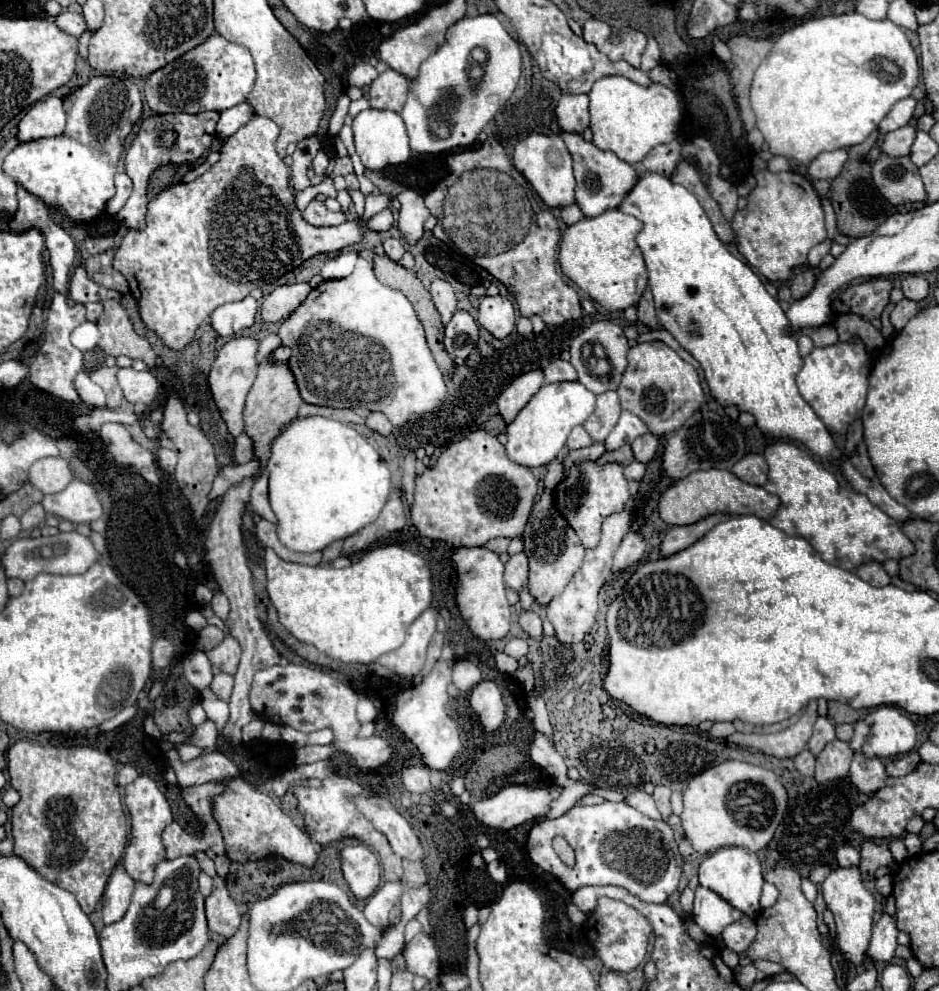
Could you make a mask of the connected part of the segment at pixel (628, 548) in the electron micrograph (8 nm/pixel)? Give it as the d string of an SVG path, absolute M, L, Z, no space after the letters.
M629 531L625 535L625 539L621 541L615 557L613 557L613 565L611 565L611 571L613 573L621 573L621 571L627 571L631 565L639 563L645 555L645 541L639 533L633 533Z

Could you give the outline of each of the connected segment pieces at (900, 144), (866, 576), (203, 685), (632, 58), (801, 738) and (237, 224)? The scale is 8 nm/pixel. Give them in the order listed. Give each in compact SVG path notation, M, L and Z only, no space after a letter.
M905 125L893 133L885 135L883 145L879 147L883 153L889 153L891 157L901 157L901 155L909 155L909 149L915 141L917 135L917 125Z
M865 563L861 567L857 567L857 577L861 577L863 581L867 581L873 587L887 587L891 585L891 577L885 573L885 569L879 563Z
M191 651L183 661L183 669L185 669L185 679L197 691L203 691L211 685L211 679L213 679L211 663L203 651Z
M587 19L583 25L583 39L593 43L601 53L605 53L611 61L627 61L633 67L639 67L641 53L645 49L645 35L641 31L623 27L611 29L607 23L597 19Z
M811 701L807 705L807 709L803 711L801 719L779 731L779 733L733 733L727 737L727 741L731 745L739 745L739 747L747 747L747 749L757 749L765 755L777 757L777 759L793 759L797 753L801 753L805 749L805 745L811 739L811 729L817 721L817 701Z
M254 114L247 125L243 125L235 135L231 135L223 143L223 147L221 147L221 159L205 175L201 175L199 179L195 179L191 183L171 185L165 191L161 191L155 199L151 199L149 205L147 205L147 225L145 225L145 229L129 229L125 233L125 237L123 237L121 247L115 251L113 267L127 279L127 283L131 287L131 293L137 299L139 315L141 315L145 327L149 331L153 331L155 335L159 335L167 347L171 347L171 349L183 349L193 339L197 327L201 323L207 323L211 311L215 311L219 305L245 299L253 289L273 283L275 279L279 279L285 273L293 271L295 267L299 267L303 261L307 261L309 257L313 257L317 253L337 253L337 251L341 251L345 247L351 247L351 245L359 243L363 239L365 231L375 231L375 233L377 231L389 231L395 225L395 213L391 209L383 209L381 213L373 215L367 221L365 219L353 219L353 221L345 221L345 223L341 223L337 227L313 227L313 225L305 223L305 219L301 217L301 211L293 203L293 189L291 189L291 183L289 183L289 167L283 163L283 159L275 151L275 139L277 139L277 135L279 135L279 127L273 121Z

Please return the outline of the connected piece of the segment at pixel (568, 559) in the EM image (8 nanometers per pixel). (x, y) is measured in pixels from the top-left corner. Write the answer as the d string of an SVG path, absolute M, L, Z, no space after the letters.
M567 447L559 451L559 455L547 465L547 477L545 477L545 491L541 495L541 501L533 507L531 517L527 521L523 541L525 541L525 555L529 559L529 593L539 605L549 605L553 597L557 597L565 585L571 581L573 573L581 567L585 549L579 541L579 537L573 533L573 529L567 525L567 521L553 509L553 485L561 481L563 477L563 459L567 455Z

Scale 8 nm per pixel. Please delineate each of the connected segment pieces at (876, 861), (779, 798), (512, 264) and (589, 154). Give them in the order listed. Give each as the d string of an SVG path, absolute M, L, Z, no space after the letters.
M873 839L863 841L863 845L861 845L861 863L859 863L859 871L861 871L863 879L875 879L877 867L891 865L891 863L895 863L895 857L887 847L879 845Z
M725 761L689 780L683 791L683 805L683 831L695 851L705 855L729 845L759 851L773 839L777 825L783 821L787 791L773 771L751 763Z
M535 205L535 213L537 213L535 223L531 225L531 231L523 239L523 243L495 257L475 259L475 265L489 271L497 281L501 281L507 287L507 291L511 291L523 317L539 315L547 325L561 325L569 319L581 317L579 295L563 279L563 275L557 271L555 265L555 249L561 239L561 229L555 215L549 209L541 209L539 205Z
M559 133L565 143L567 149L573 157L573 173L575 173L575 203L581 207L585 217L597 217L607 209L615 209L623 203L623 199L629 195L629 191L637 185L637 181L641 179L641 173L621 161L615 153L611 151L601 151L597 149L593 143L587 143L581 135L575 133Z

